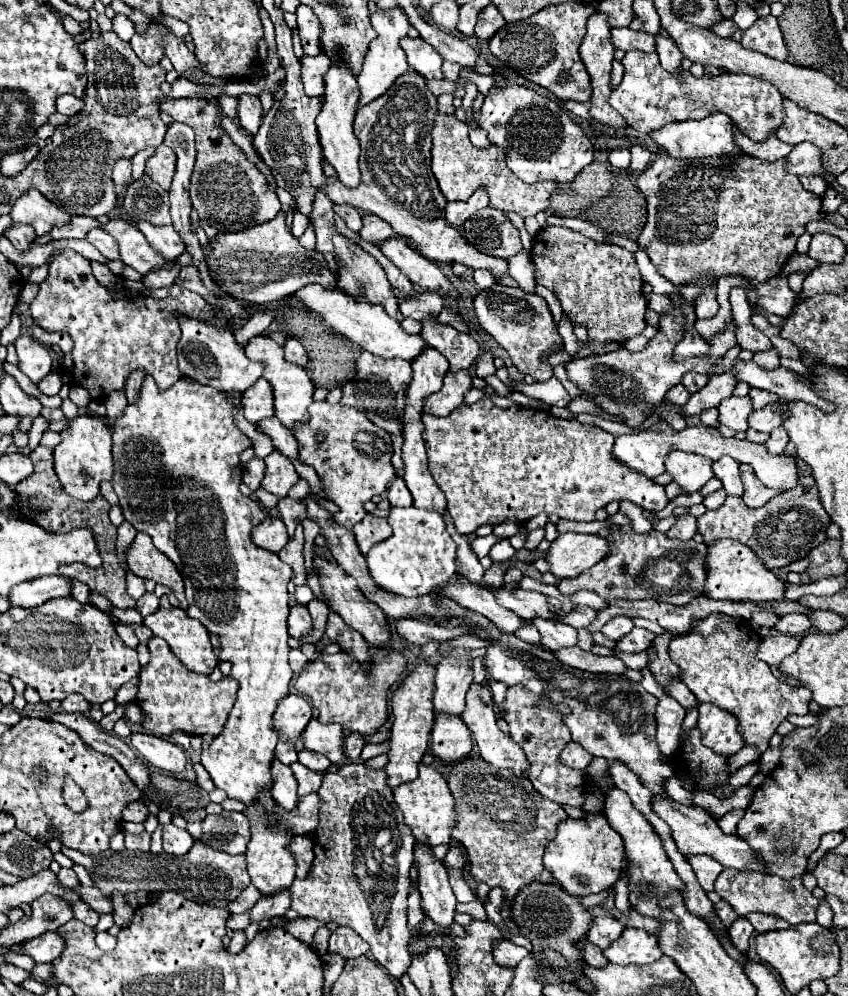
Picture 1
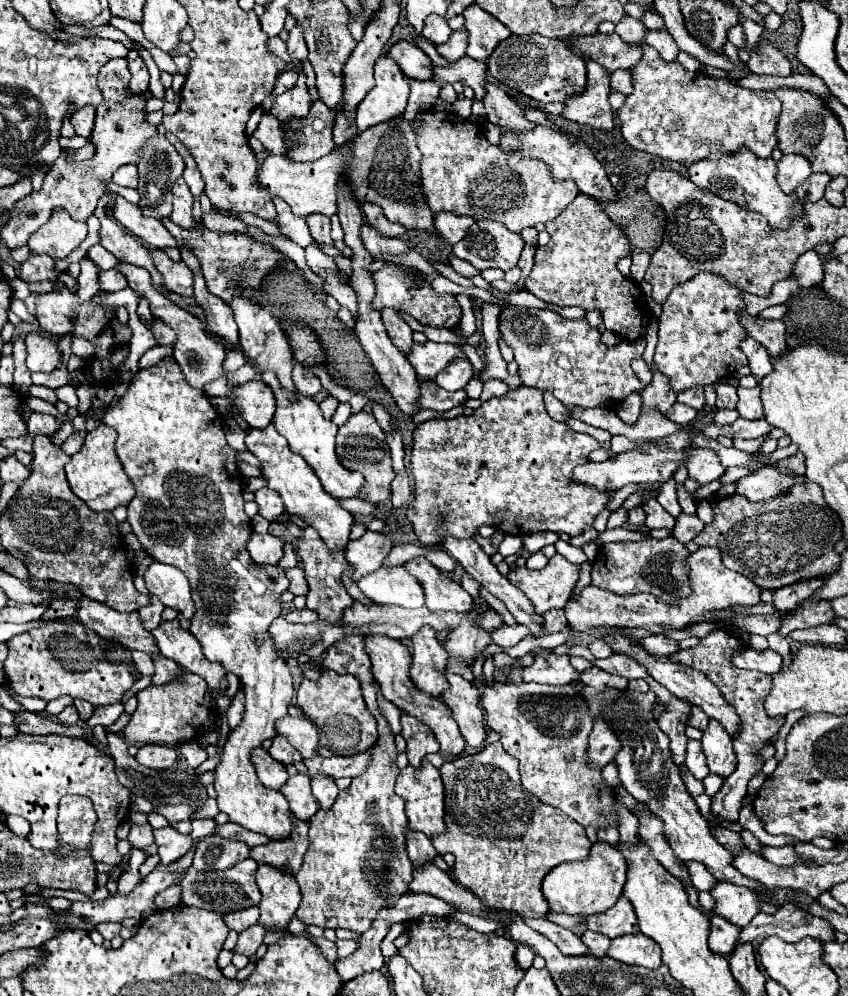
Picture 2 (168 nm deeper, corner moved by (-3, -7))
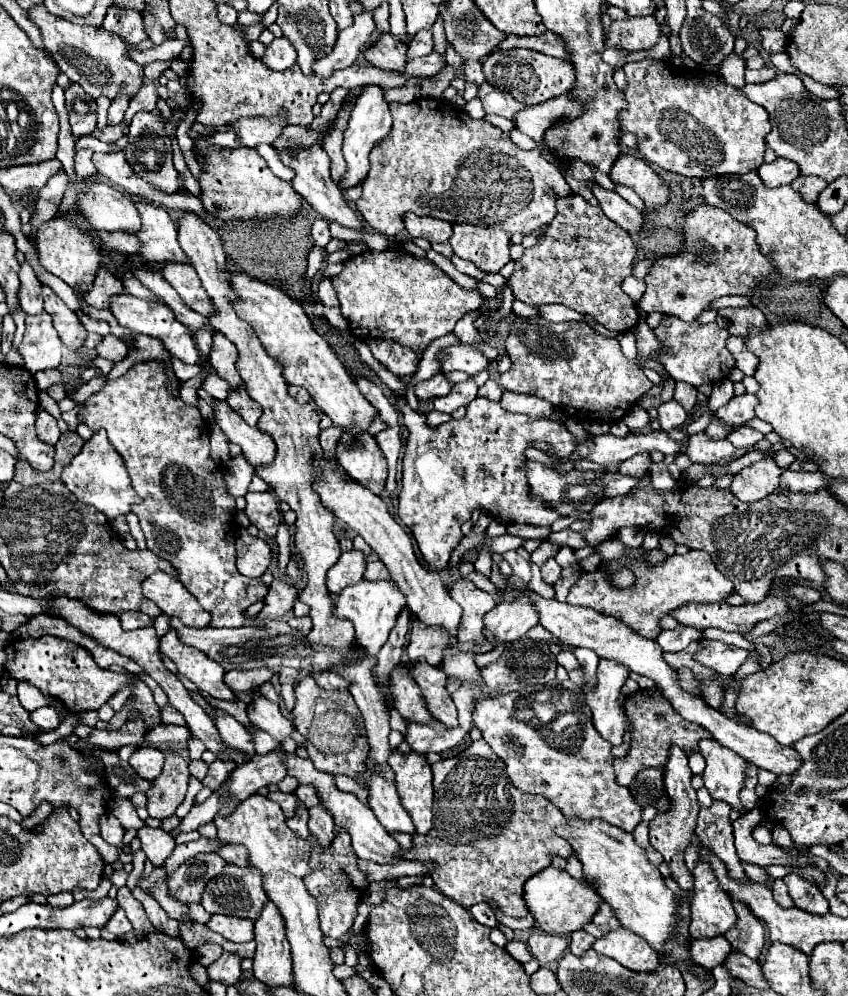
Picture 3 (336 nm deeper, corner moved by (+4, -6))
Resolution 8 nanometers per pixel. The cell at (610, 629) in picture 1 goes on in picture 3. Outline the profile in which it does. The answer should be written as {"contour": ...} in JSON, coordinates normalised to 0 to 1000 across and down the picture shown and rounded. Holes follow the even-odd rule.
{"contour":[[[677,651],[677,657],[684,663],[684,669],[691,673],[691,677],[700,681],[700,673],[705,671],[705,663],[708,663],[705,657],[700,657],[698,653],[691,653],[691,651]]]}

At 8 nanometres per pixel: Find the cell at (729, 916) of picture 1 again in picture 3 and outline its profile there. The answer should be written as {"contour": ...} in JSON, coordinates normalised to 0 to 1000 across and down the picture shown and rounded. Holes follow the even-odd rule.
{"contour":[[[856,940],[816,944],[816,952],[814,952],[818,966],[835,974],[851,968],[856,964],[856,960],[861,958],[861,954],[863,954],[863,950],[861,950],[861,946],[856,946]]]}

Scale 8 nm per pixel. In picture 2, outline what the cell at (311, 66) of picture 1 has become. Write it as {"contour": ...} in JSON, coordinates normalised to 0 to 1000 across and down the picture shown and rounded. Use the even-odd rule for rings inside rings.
{"contour":[[[353,75],[350,85],[324,99],[322,107],[317,109],[317,115],[327,117],[331,123],[336,123],[341,119],[360,117],[364,113],[364,105],[367,105],[367,95],[360,85],[360,75]]]}

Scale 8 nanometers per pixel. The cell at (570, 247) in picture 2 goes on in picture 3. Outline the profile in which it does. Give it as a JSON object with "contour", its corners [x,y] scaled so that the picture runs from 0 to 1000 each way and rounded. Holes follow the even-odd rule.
{"contour":[[[672,195],[670,199],[663,199],[663,203],[658,205],[658,215],[649,223],[646,231],[637,235],[634,245],[627,249],[620,249],[618,257],[608,263],[608,271],[601,277],[599,285],[604,287],[608,301],[616,301],[620,305],[627,305],[627,307],[665,305],[684,315],[698,315],[717,331],[741,333],[755,321],[752,307],[733,291],[733,281],[745,275],[745,263],[748,263],[748,245],[743,235],[733,231],[726,223],[715,219],[708,207],[698,207],[693,205],[693,201],[684,199],[682,195]]]}

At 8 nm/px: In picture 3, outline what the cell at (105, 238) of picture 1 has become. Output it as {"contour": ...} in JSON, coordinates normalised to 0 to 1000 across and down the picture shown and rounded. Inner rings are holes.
{"contour":[[[144,295],[144,297],[134,297],[132,299],[132,305],[130,305],[130,311],[132,315],[137,317],[139,325],[146,327],[146,329],[153,329],[158,333],[165,333],[165,335],[175,335],[175,337],[184,337],[193,343],[193,347],[198,349],[198,353],[215,361],[217,365],[233,365],[236,363],[236,353],[231,349],[231,343],[229,343],[229,337],[224,335],[226,331],[222,327],[215,327],[203,311],[191,305],[191,303],[177,303],[177,301],[167,301],[167,299],[160,299],[160,297],[153,297],[153,295]]]}

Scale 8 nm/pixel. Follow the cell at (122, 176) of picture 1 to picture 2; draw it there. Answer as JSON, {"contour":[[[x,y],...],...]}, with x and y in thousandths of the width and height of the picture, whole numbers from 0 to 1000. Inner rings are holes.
{"contour":[[[157,164],[152,166],[143,166],[136,174],[133,174],[133,184],[145,186],[145,188],[157,188],[162,190],[162,168]]]}

